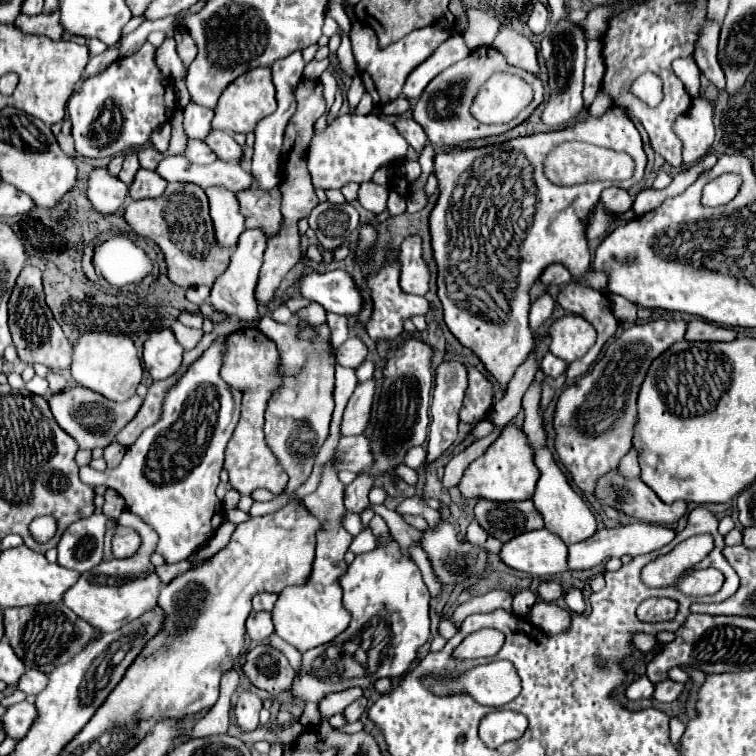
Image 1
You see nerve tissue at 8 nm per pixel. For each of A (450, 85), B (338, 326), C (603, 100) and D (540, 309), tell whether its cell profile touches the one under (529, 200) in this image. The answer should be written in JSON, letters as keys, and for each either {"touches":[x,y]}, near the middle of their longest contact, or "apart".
{"A":{"touches":[448,149]},"B":"apart","C":{"touches":[602,114]},"D":{"touches":[528,316]}}

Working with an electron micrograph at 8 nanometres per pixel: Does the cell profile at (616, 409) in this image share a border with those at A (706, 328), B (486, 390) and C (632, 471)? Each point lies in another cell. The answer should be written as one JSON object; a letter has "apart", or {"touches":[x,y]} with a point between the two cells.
{"A":{"touches":[685,331]},"B":"apart","C":{"touches":[623,457]}}

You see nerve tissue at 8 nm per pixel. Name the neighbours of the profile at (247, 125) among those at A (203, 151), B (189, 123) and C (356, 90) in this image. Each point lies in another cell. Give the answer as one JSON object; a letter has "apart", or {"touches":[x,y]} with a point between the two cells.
{"A":"apart","B":{"touches":[211,119]},"C":"apart"}

